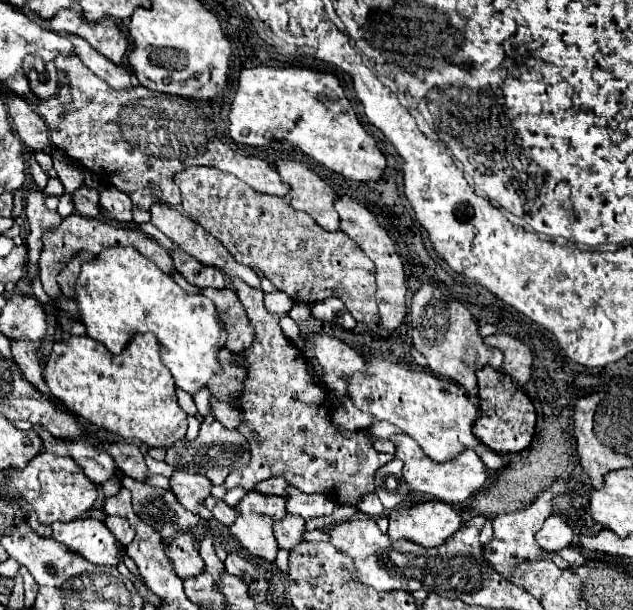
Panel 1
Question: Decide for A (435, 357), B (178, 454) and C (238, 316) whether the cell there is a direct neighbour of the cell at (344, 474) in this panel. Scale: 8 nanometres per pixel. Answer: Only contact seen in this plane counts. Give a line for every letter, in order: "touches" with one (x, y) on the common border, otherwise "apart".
A: apart
B: touches (249, 451)
C: touches (247, 318)

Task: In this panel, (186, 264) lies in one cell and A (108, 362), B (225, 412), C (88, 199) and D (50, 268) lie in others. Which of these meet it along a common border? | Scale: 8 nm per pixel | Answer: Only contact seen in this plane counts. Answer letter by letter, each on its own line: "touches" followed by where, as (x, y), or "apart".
A: apart
B: apart
C: apart
D: touches (172, 262)

